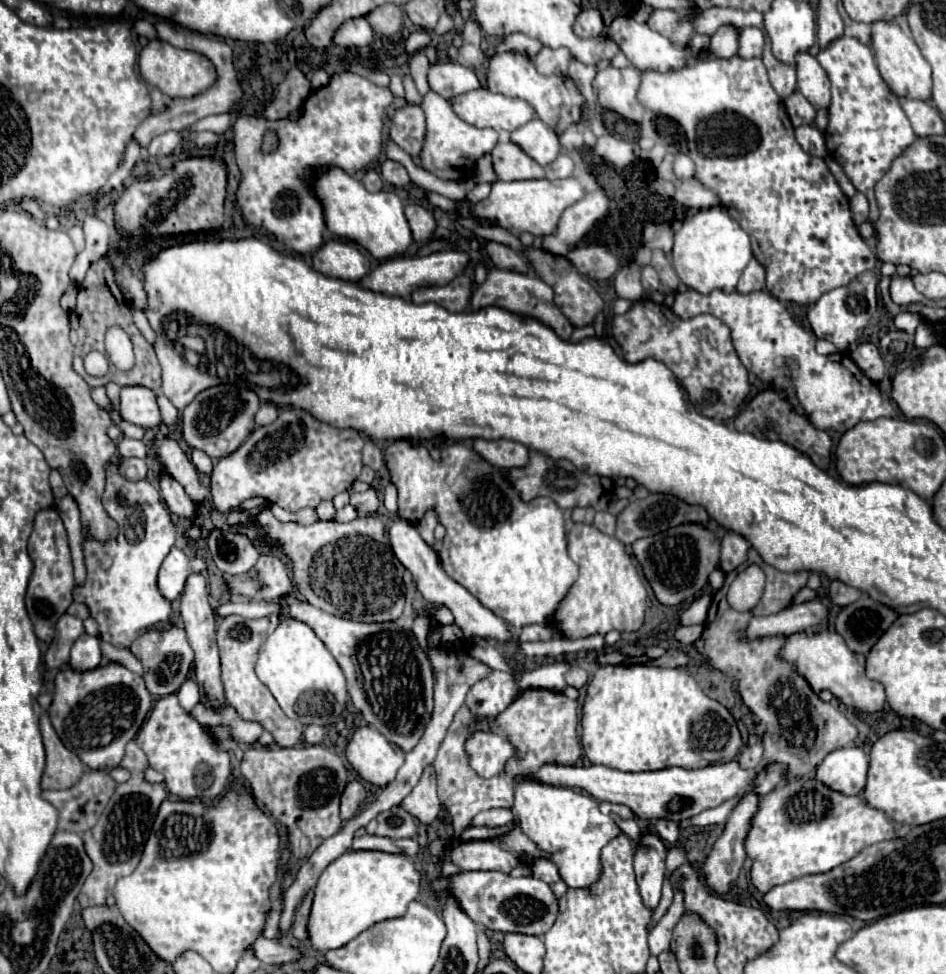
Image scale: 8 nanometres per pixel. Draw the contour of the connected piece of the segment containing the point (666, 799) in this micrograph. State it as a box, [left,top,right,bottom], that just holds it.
[530,761,752,821]

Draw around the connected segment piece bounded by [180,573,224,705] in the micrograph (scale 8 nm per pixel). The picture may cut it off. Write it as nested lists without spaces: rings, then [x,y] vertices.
[[[190,573],[182,599],[180,599],[180,613],[184,621],[184,629],[188,635],[188,643],[192,645],[196,659],[194,659],[194,671],[196,681],[202,691],[202,701],[210,705],[218,705],[224,701],[224,687],[220,679],[220,659],[218,659],[218,647],[216,647],[216,629],[214,629],[214,611],[208,603],[208,587],[206,579],[200,573]]]

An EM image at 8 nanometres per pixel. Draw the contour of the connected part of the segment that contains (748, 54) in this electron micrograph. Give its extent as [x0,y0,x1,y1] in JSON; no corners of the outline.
[738,27,764,59]

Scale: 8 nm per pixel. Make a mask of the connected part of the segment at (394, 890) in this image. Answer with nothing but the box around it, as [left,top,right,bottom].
[308,849,420,951]

